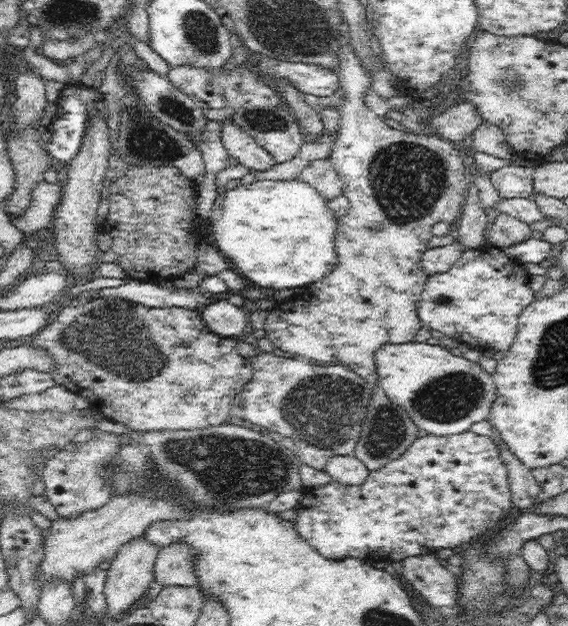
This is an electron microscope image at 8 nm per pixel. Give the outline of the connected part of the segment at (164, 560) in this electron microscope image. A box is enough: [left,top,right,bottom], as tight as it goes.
[153,542,198,587]

